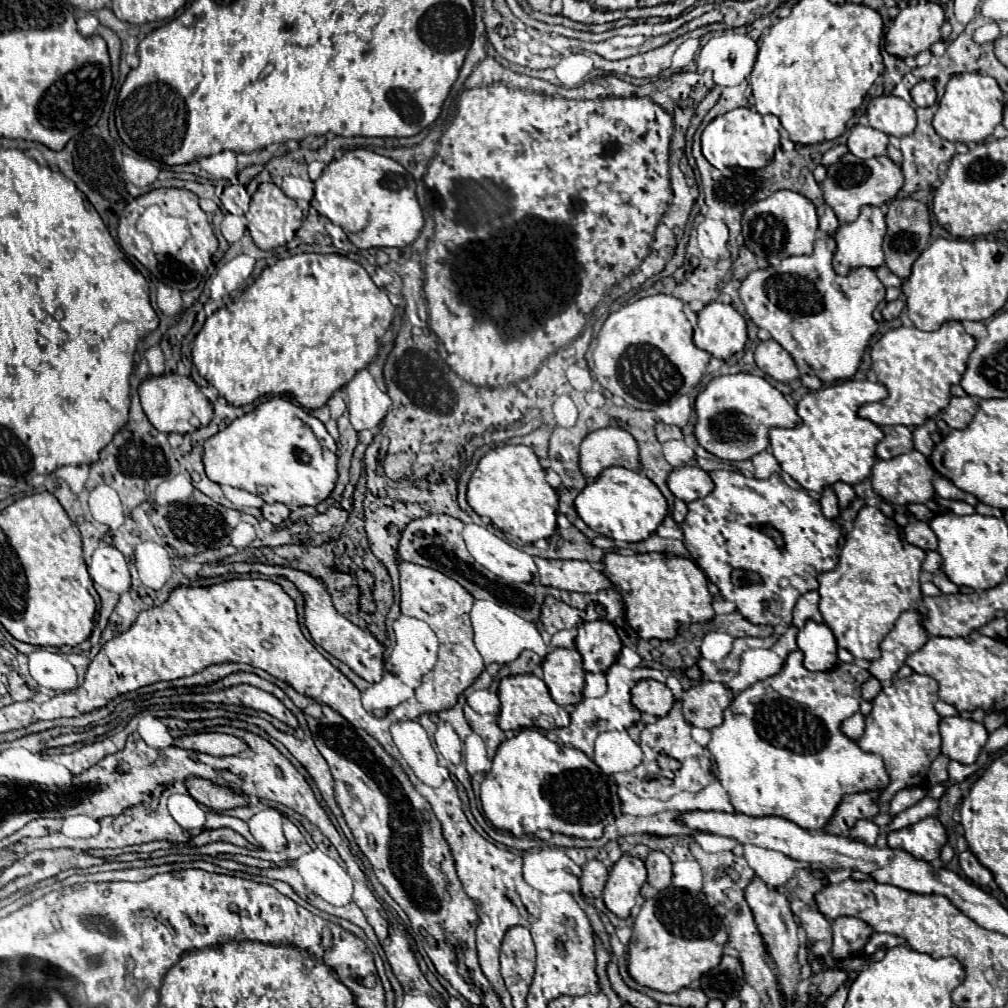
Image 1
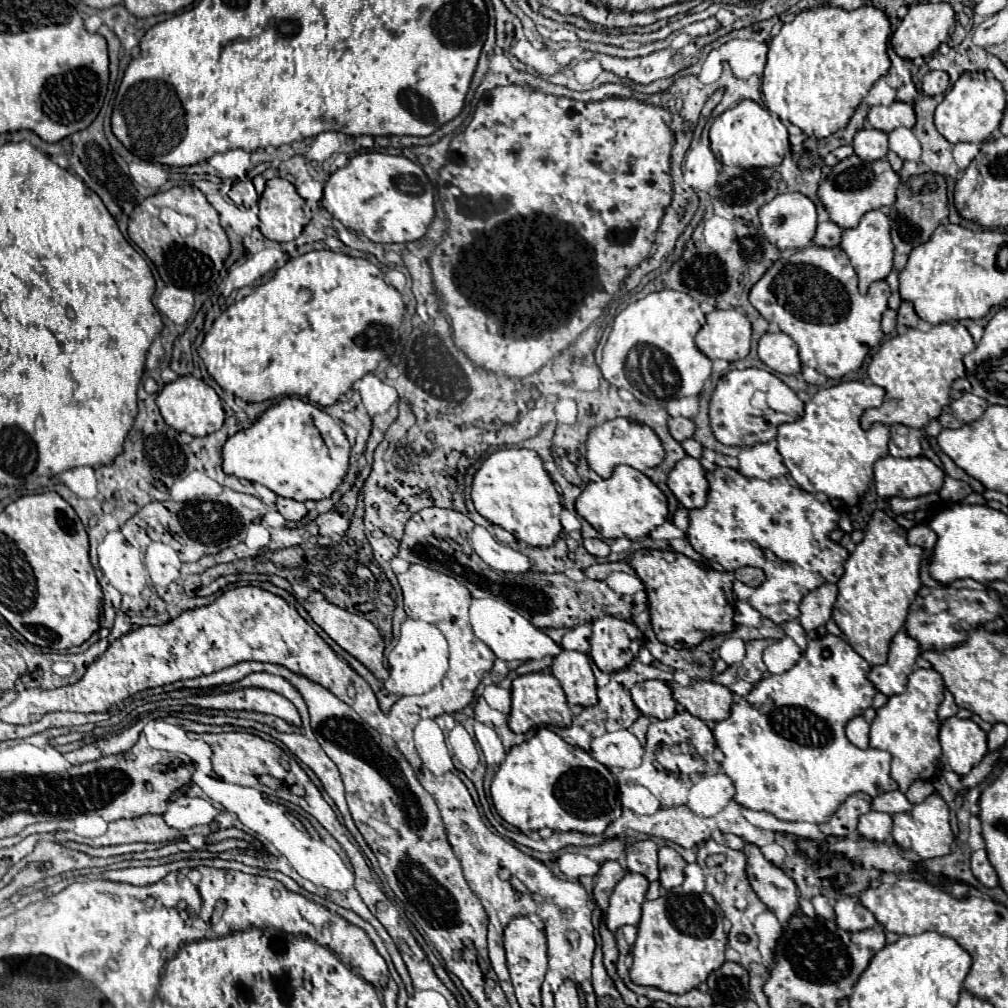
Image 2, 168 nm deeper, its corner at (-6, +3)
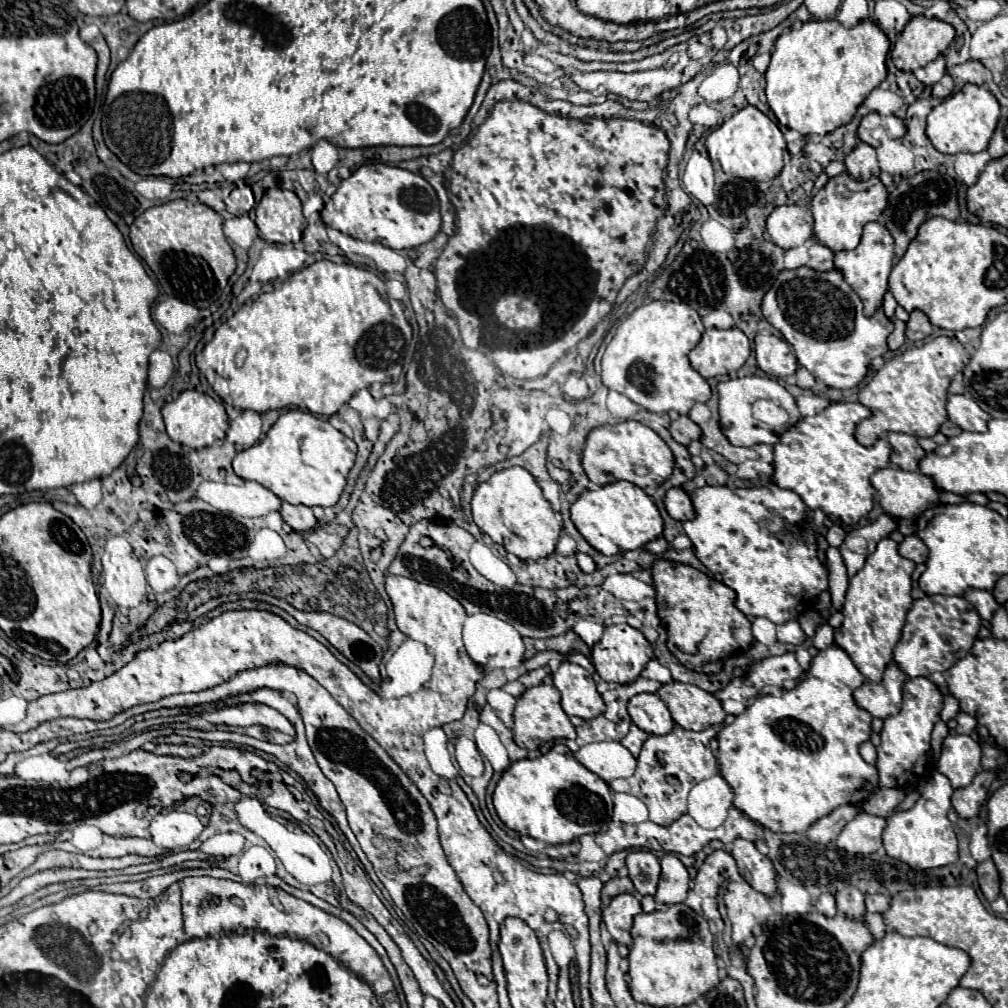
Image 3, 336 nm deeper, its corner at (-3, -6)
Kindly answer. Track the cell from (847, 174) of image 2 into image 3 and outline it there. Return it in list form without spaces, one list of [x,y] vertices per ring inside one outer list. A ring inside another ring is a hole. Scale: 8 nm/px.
[[[848,172],[832,176],[828,184],[812,196],[810,210],[814,216],[814,236],[818,242],[824,242],[830,250],[850,250],[856,248],[862,236],[862,228],[868,222],[880,218],[882,210],[888,204],[888,190],[880,178],[872,176],[868,180],[856,180]]]

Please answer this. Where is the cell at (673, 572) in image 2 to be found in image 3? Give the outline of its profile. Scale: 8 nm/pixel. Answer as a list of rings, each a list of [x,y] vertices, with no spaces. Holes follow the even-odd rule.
[[[656,558],[652,564],[652,582],[656,590],[658,616],[666,628],[666,646],[678,662],[690,670],[712,674],[722,670],[722,660],[752,646],[750,620],[734,606],[736,594],[722,582],[704,572]]]

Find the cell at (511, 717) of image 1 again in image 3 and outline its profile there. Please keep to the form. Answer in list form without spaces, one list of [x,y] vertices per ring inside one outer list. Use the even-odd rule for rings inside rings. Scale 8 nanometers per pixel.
[[[538,684],[522,692],[522,696],[516,702],[514,708],[514,742],[520,748],[536,750],[540,744],[548,740],[560,740],[560,738],[576,738],[576,730],[568,718],[568,714],[560,706],[560,692],[554,686]]]

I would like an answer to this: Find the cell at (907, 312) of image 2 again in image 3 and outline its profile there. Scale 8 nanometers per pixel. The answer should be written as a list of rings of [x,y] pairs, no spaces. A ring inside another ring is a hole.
[[[920,310],[910,312],[910,320],[906,322],[906,338],[912,342],[920,342],[932,334],[932,324],[928,322],[926,314]]]

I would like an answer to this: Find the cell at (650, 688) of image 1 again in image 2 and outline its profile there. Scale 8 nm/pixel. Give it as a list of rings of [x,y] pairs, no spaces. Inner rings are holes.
[[[641,681],[631,689],[631,697],[645,717],[671,719],[677,713],[677,703],[665,681]]]

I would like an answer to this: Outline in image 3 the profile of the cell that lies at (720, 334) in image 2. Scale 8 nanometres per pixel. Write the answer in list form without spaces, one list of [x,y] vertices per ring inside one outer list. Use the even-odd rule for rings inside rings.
[[[708,328],[690,352],[690,364],[704,378],[738,372],[750,356],[750,340],[738,328]]]

